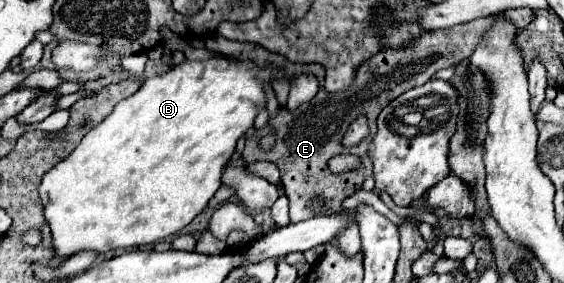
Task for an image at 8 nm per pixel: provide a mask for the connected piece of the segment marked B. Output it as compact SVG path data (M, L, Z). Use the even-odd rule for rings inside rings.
M224 55L204 61L184 59L170 71L146 79L132 97L120 101L64 161L44 175L40 199L52 229L54 251L70 257L80 251L106 253L110 249L140 247L162 241L186 227L206 209L222 185L222 173L236 151L238 139L254 127L256 115L266 107L264 85L282 79L286 79L286 71L274 63L260 67L250 59Z

